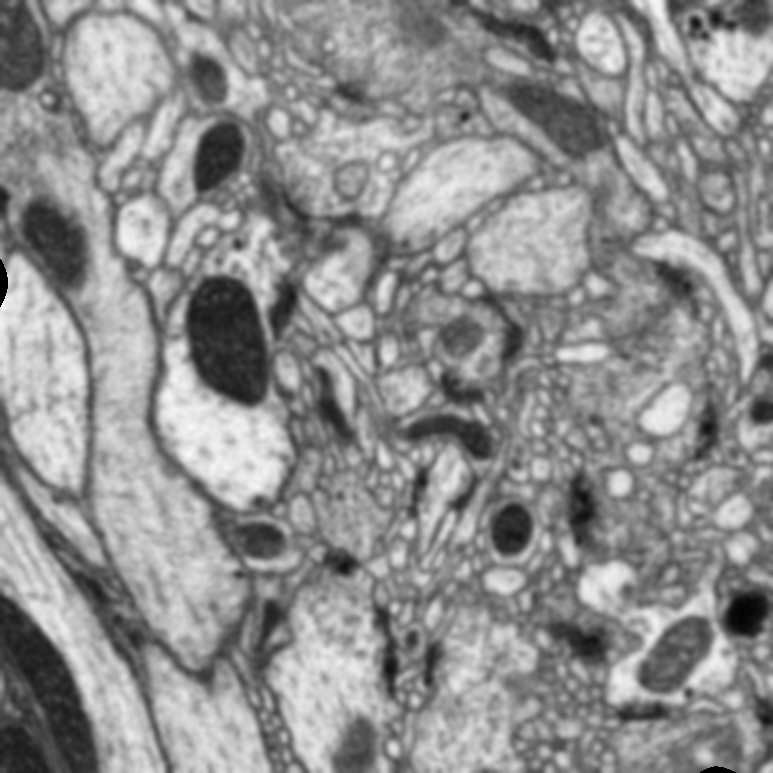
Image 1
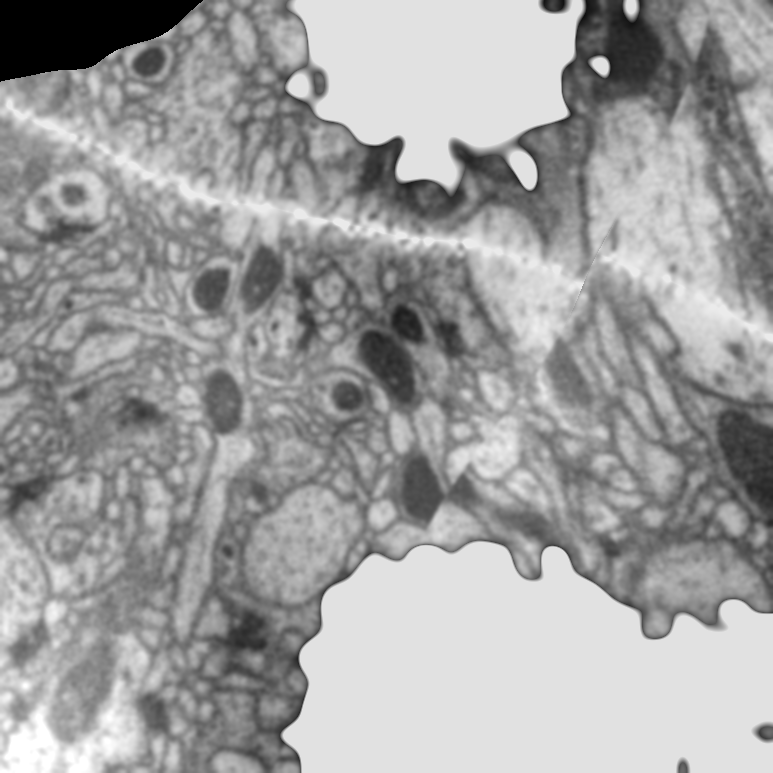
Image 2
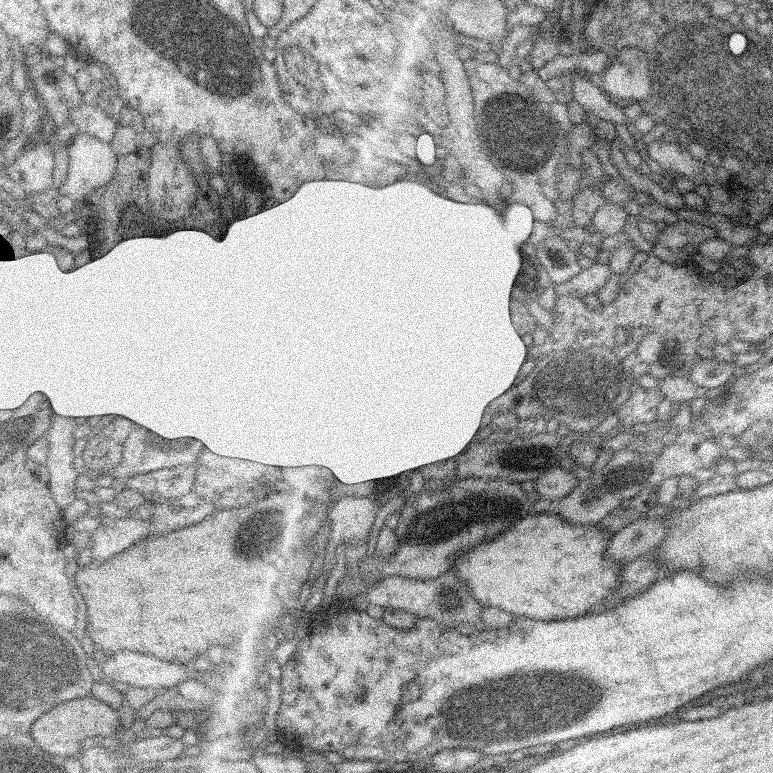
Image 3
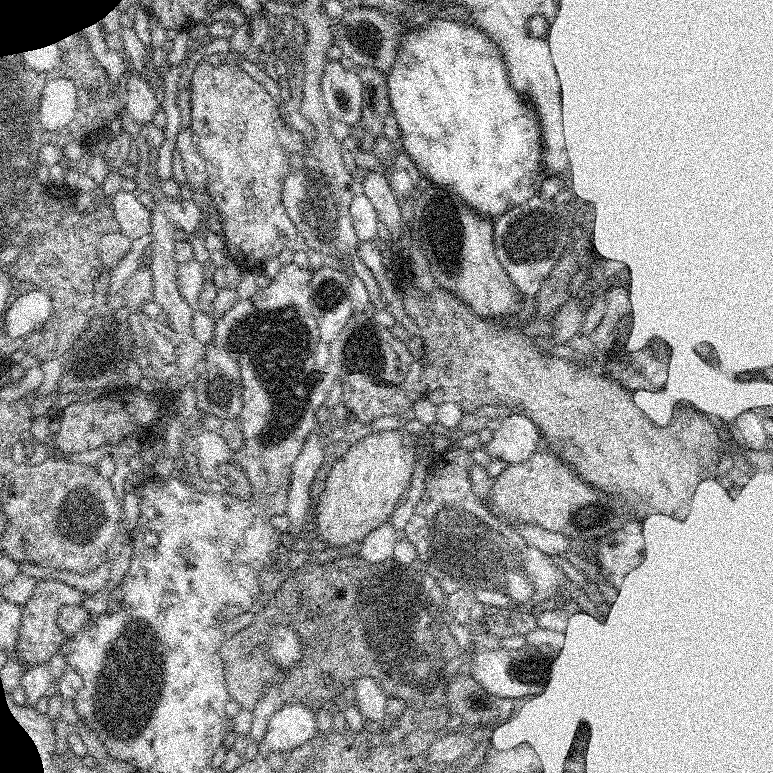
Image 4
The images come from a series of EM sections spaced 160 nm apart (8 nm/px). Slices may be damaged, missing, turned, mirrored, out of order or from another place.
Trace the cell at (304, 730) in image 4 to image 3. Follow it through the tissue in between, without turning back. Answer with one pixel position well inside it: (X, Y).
(93, 164)

